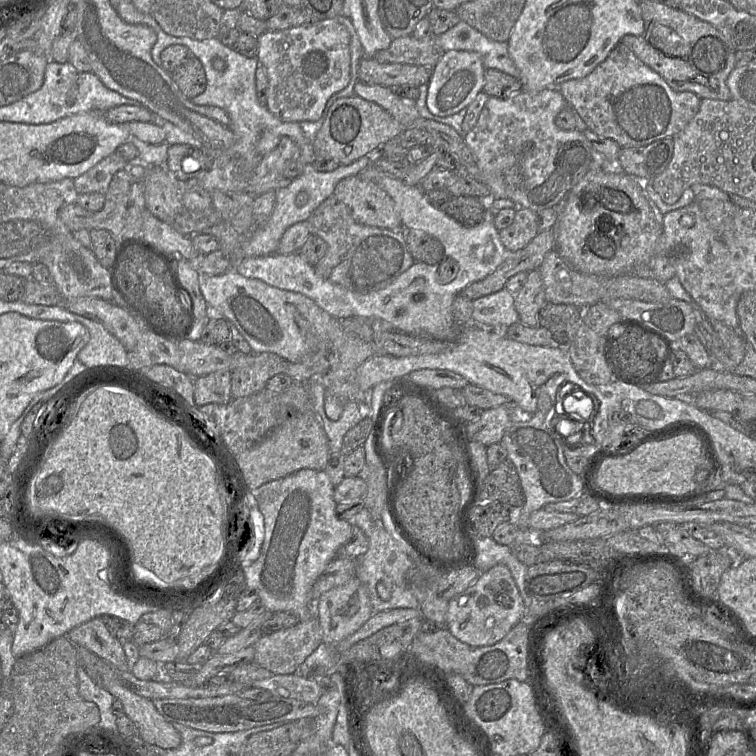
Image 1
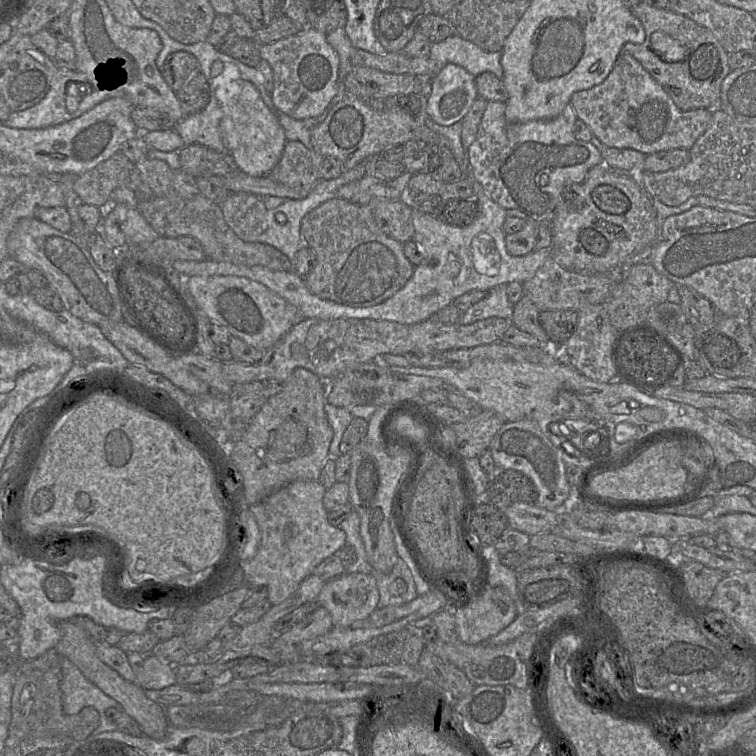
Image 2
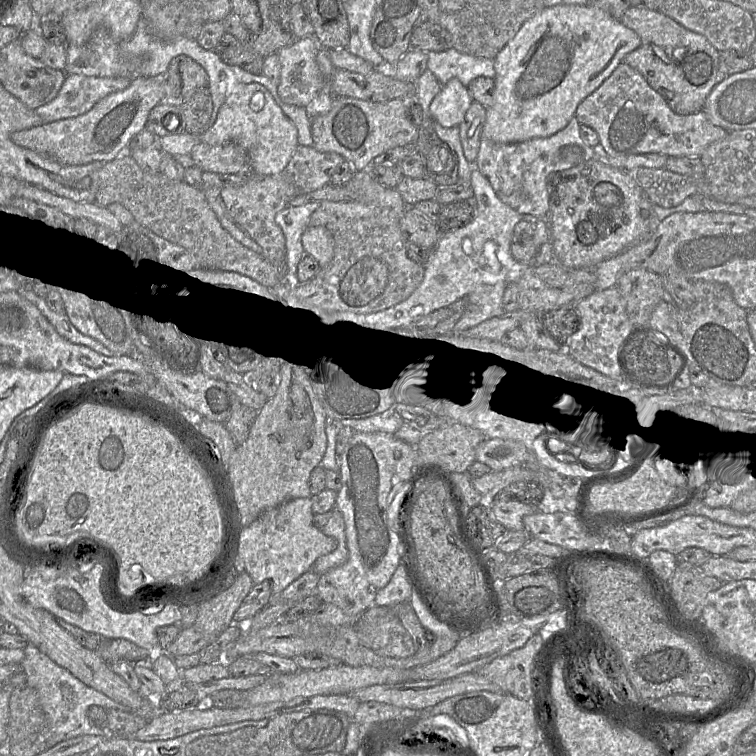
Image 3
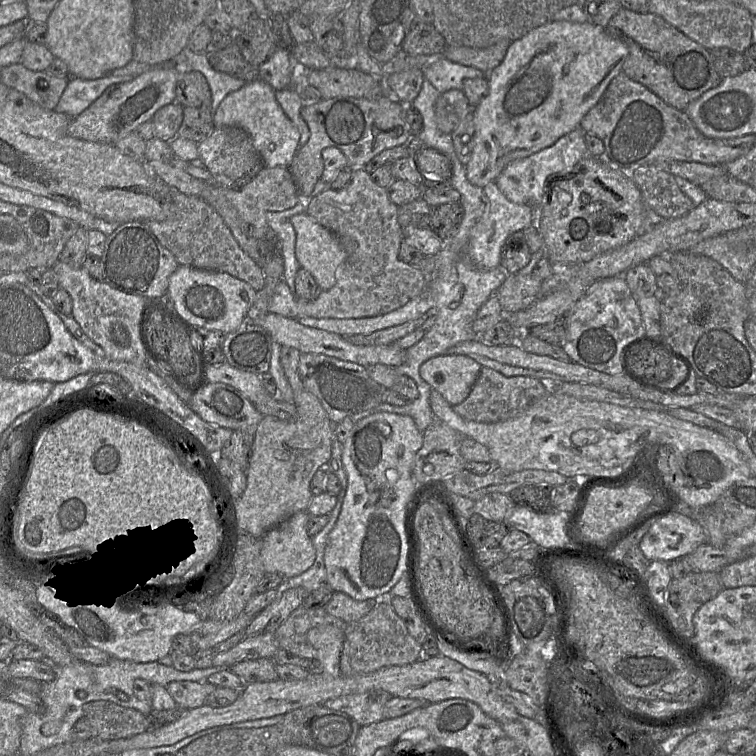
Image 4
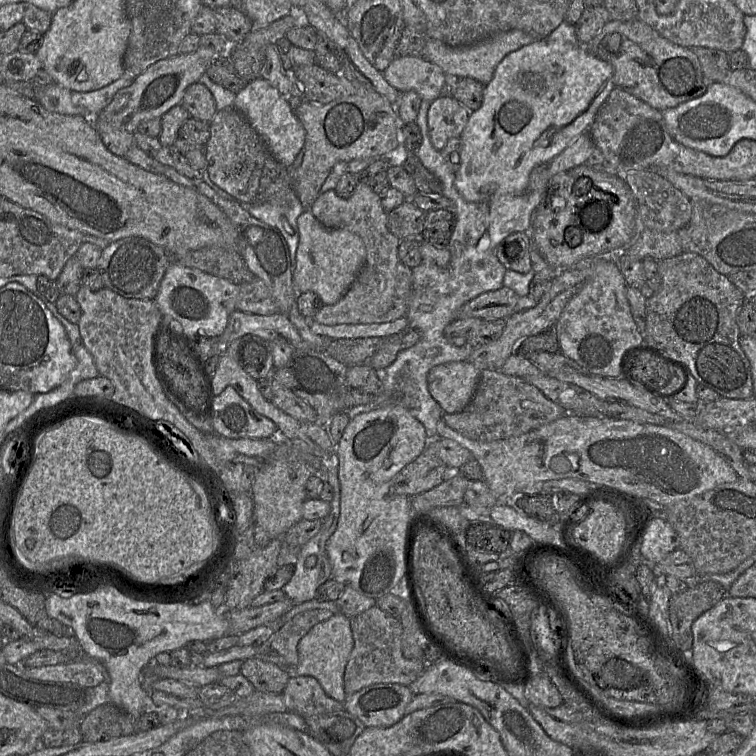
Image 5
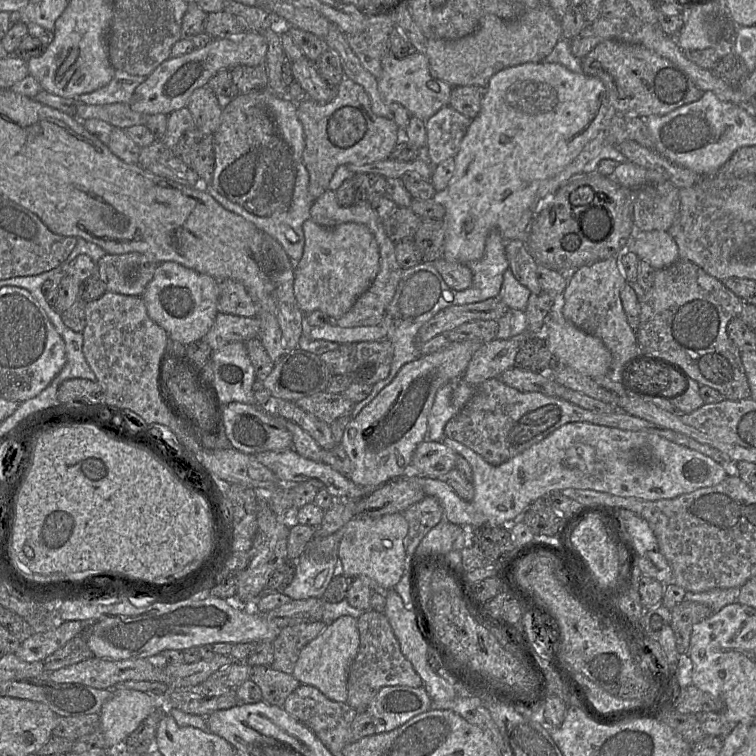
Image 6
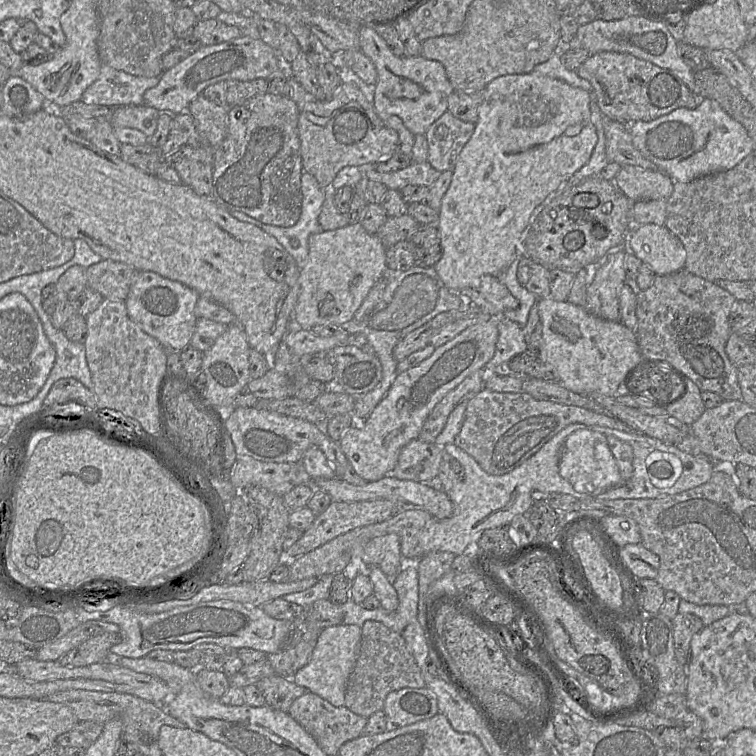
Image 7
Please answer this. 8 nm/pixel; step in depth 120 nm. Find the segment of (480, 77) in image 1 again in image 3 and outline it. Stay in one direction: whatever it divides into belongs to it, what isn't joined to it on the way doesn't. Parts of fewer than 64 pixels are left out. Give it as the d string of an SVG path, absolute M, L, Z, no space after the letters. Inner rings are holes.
M451 78L442 85L440 92L430 104L430 116L443 127L457 127L473 99L468 90L457 78Z

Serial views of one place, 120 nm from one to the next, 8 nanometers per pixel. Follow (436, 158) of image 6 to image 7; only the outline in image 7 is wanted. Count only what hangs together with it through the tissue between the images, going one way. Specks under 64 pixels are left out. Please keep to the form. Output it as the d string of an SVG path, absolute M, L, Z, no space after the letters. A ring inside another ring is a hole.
M446 111L426 131L429 164L440 172L453 171L474 129L474 123L462 121Z

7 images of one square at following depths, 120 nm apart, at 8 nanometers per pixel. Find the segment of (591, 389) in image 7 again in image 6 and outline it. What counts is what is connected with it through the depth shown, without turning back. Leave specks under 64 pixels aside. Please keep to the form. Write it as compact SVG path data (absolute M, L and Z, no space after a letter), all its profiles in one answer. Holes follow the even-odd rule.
M555 295L554 304L545 320L545 339L549 350L559 361L585 375L597 377L609 375L612 361L611 352L602 340L585 333L568 321L562 312L563 295Z

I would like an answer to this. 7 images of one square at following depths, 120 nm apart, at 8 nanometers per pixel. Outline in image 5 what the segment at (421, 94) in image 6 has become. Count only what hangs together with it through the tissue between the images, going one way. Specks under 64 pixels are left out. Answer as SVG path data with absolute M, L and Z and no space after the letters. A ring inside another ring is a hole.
M396 56L382 72L386 81L400 93L417 92L422 100L433 102L446 92L446 74L423 56Z

